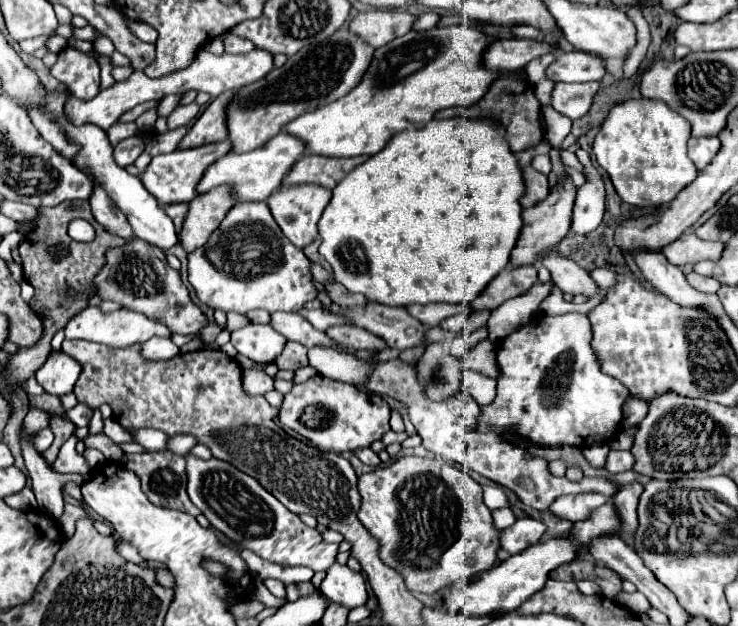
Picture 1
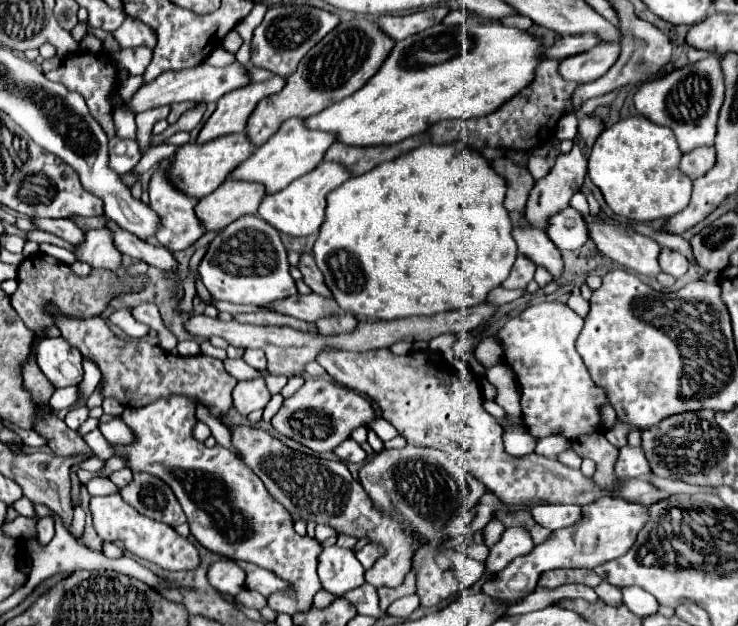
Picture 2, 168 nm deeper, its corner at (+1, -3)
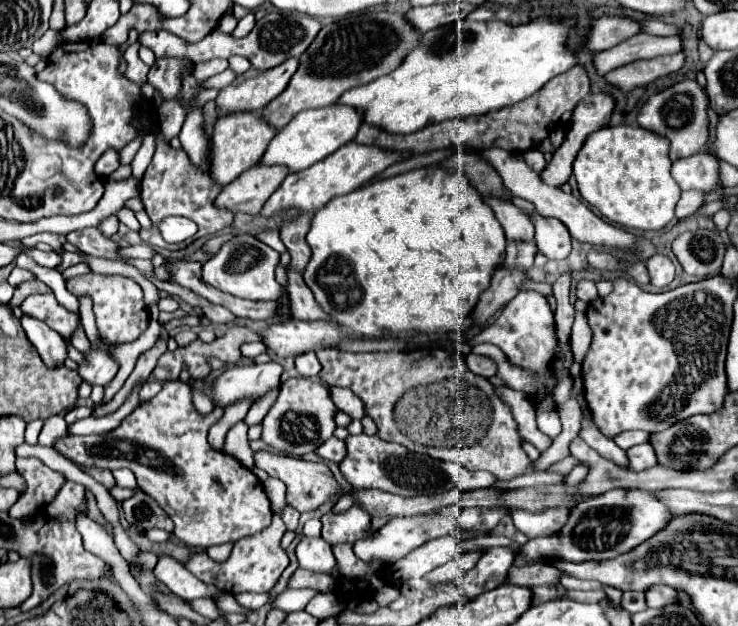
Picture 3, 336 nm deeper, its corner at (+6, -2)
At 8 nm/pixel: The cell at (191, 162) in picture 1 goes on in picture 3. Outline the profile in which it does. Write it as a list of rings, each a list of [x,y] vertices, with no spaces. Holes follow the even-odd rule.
[[[233,113],[233,115],[221,117],[209,139],[211,145],[209,145],[209,173],[207,175],[221,187],[231,183],[243,171],[259,163],[261,155],[265,153],[273,137],[275,137],[275,129],[267,125],[257,113]]]

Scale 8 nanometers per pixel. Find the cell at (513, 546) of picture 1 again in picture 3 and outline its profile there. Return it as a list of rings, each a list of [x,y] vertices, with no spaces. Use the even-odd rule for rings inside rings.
[[[493,547],[487,549],[487,553],[479,559],[479,563],[467,571],[467,575],[461,581],[461,589],[467,599],[477,597],[483,591],[495,589],[505,581],[505,575],[509,567],[513,565],[515,553],[509,547]]]

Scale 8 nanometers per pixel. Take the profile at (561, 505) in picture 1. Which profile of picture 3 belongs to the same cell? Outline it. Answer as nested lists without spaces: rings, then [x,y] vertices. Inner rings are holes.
[[[555,507],[555,509],[545,509],[541,513],[513,511],[511,517],[515,527],[523,531],[527,537],[543,537],[543,535],[557,533],[565,525],[565,521],[569,519],[569,509]]]

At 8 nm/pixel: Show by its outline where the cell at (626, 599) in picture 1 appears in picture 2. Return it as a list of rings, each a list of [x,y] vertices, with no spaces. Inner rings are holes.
[[[600,582],[596,588],[596,594],[604,600],[604,602],[612,602],[612,604],[620,604],[622,602],[622,594],[620,594],[620,588],[608,584],[608,582]]]

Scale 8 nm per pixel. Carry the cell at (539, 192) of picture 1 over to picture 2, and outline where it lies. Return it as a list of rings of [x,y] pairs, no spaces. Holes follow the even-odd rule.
[[[496,158],[490,162],[490,166],[506,180],[506,198],[504,208],[510,214],[524,212],[528,192],[534,186],[534,178],[526,168],[518,168],[510,158]]]

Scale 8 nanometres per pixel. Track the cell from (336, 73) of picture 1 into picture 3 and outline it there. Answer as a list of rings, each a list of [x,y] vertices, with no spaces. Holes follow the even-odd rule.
[[[385,7],[353,13],[335,23],[323,25],[315,41],[299,57],[299,67],[291,77],[287,89],[265,109],[261,109],[261,117],[267,123],[275,125],[275,129],[281,129],[299,111],[329,107],[345,91],[365,85],[375,77],[391,73],[417,45],[417,41],[419,33],[415,33],[413,27],[409,27],[405,17],[401,13],[391,13]]]

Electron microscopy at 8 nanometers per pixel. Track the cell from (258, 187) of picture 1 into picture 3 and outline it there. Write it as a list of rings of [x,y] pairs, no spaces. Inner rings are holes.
[[[343,105],[301,111],[297,113],[297,117],[293,117],[293,121],[289,121],[289,125],[277,131],[265,155],[261,157],[259,165],[285,165],[289,173],[303,171],[305,167],[311,167],[313,163],[337,151],[341,145],[349,143],[357,135],[359,125],[361,125],[361,113],[357,113],[355,109],[343,107]]]

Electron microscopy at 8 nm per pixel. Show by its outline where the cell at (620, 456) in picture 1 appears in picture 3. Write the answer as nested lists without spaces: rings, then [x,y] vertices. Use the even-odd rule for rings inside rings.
[[[649,443],[627,449],[627,459],[629,459],[629,469],[633,469],[633,471],[641,471],[641,469],[649,469],[649,467],[657,465],[655,451]]]

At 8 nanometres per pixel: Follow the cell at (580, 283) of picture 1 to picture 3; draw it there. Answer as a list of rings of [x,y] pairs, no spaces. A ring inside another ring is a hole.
[[[485,197],[485,201],[491,205],[497,221],[505,229],[507,241],[533,241],[533,223],[519,207],[493,197]]]

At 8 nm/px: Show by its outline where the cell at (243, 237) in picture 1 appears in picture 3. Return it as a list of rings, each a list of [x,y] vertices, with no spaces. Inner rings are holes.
[[[243,233],[243,235],[235,235],[227,243],[223,243],[219,253],[203,263],[203,277],[205,277],[205,283],[209,283],[225,293],[231,293],[235,297],[253,299],[253,301],[281,299],[287,291],[275,279],[277,263],[279,263],[279,253],[275,249],[271,249],[263,241],[259,241],[255,235]]]

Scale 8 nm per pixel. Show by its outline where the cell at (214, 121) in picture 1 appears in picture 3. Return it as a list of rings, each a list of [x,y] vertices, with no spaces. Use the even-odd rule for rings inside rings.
[[[289,59],[283,65],[277,65],[267,71],[249,69],[239,75],[231,85],[223,87],[215,99],[219,115],[243,113],[243,111],[261,111],[271,99],[275,99],[289,83],[291,75],[297,69],[297,59]]]

